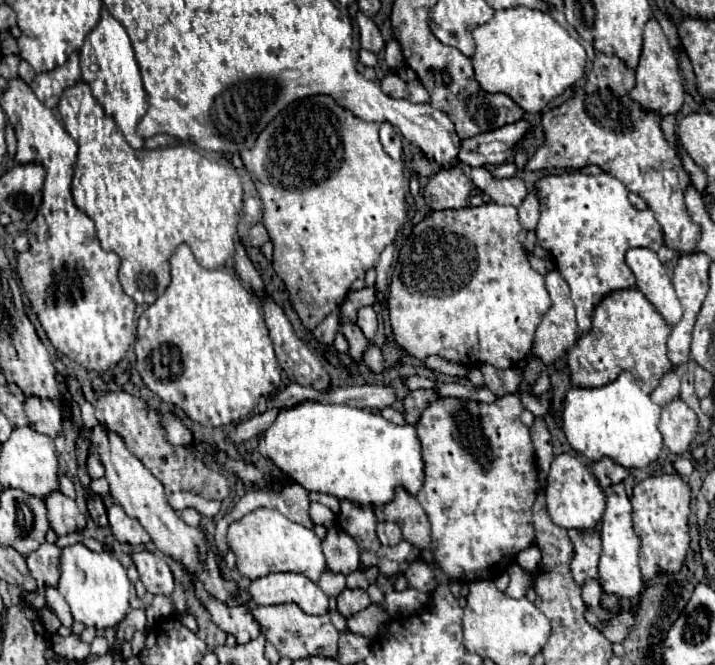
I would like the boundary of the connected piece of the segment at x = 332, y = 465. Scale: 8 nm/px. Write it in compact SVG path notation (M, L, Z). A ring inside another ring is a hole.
M300 403L300 407L292 407L292 411L280 411L276 423L272 423L272 427L268 427L264 433L264 439L260 439L258 449L306 491L328 493L336 499L348 499L360 507L386 505L394 499L396 489L404 489L410 495L416 495L424 481L422 447L416 437L416 429L408 423L394 425L380 413L348 405Z

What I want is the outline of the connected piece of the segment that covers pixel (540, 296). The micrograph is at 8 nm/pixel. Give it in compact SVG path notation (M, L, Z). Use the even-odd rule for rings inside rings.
M494 201L456 211L432 211L424 217L400 249L388 289L388 315L396 343L418 359L442 355L466 367L490 363L492 367L508 369L526 359L534 331L552 301L544 287L544 275L528 263L522 247L524 237L526 231L518 223L516 207L504 207Z

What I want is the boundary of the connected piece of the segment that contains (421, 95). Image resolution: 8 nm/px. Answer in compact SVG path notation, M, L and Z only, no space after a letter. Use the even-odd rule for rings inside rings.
M408 81L408 99L412 103L428 103L430 97L420 81Z

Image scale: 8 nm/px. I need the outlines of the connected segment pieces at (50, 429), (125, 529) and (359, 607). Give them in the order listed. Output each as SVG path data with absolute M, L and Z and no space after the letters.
M28 397L24 409L34 431L48 435L52 439L58 437L58 433L62 431L62 419L60 419L60 409L56 403L52 403L50 399Z
M112 505L108 509L108 519L116 541L128 545L146 545L150 541L146 531L140 527L140 523L136 523L136 519L130 519L122 507Z
M344 589L338 595L338 611L342 611L344 617L352 617L364 611L368 605L370 605L370 597L362 589Z

